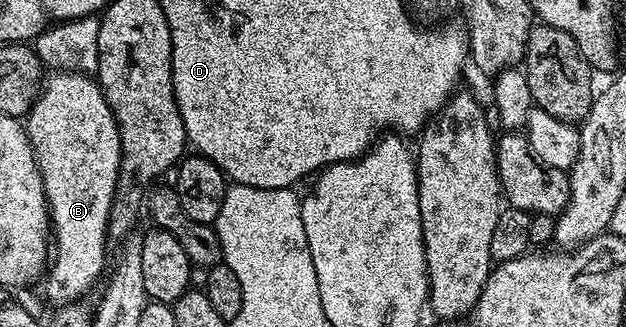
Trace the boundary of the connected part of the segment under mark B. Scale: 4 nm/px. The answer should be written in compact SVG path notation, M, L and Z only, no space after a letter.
M52 70L42 80L41 90L35 98L35 102L31 104L31 110L25 116L25 126L27 136L31 142L31 148L35 150L35 160L39 166L41 173L41 181L45 189L45 197L47 198L47 206L49 208L49 227L53 232L53 258L50 260L49 266L45 271L45 278L42 280L43 291L51 299L59 299L55 301L79 301L84 298L83 295L99 278L102 280L105 275L103 266L107 263L107 246L109 240L107 238L107 222L109 221L109 209L113 205L113 193L117 185L117 177L119 176L119 162L121 161L121 141L119 140L119 126L115 120L115 114L109 109L109 105L103 96L103 90L99 87L98 82L90 74L79 74L75 71Z

